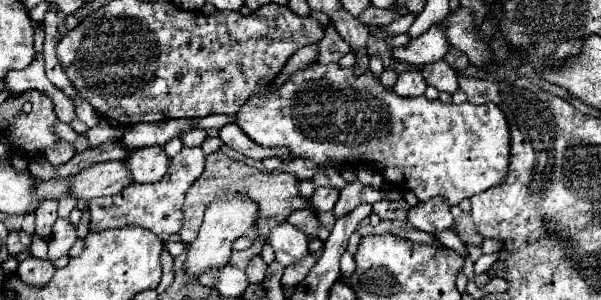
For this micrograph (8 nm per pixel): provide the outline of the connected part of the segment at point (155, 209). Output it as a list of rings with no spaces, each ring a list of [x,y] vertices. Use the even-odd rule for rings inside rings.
[[[183,147],[181,153],[177,153],[169,161],[169,169],[163,175],[163,181],[157,183],[131,183],[125,187],[119,195],[113,197],[101,197],[101,199],[91,199],[91,231],[105,231],[105,229],[115,229],[115,227],[127,227],[127,225],[137,225],[143,229],[153,231],[161,241],[169,241],[171,235],[175,235],[181,225],[183,225],[183,197],[185,191],[191,187],[191,183],[201,175],[205,167],[205,155],[201,147]]]

